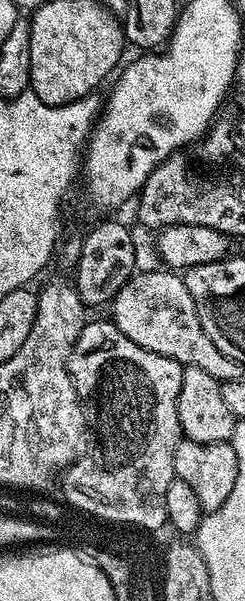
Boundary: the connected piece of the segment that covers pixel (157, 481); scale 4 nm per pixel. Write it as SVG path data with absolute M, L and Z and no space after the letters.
M86 320L83 331L79 331L79 339L73 345L69 356L69 374L75 383L77 394L82 397L84 408L87 410L87 425L91 430L91 437L97 440L97 461L91 462L90 465L84 465L84 460L78 459L60 474L59 485L61 481L64 500L71 504L77 502L77 505L85 506L85 509L93 510L95 513L104 514L105 517L135 521L143 531L166 528L169 519L167 515L167 487L171 487L171 483L175 480L173 472L175 447L183 440L177 404L179 403L179 387L183 387L184 370L185 366L180 365L175 359L167 359L167 355L159 355L155 351L147 351L143 347L139 347L139 343L131 343L131 339L127 339L127 335L123 335L123 331L119 331L119 327L115 327L112 320Z

